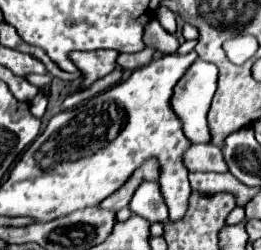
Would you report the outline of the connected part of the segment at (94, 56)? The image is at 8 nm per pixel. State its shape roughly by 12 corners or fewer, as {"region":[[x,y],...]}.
{"region":[[74,51],[82,91],[116,67],[116,51]]}

